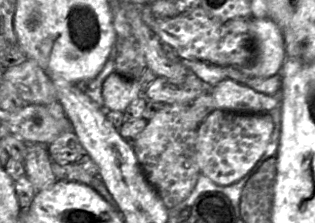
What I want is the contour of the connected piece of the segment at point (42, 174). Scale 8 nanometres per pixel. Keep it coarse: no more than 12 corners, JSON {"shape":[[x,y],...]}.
{"shape":[[27,143],[25,176],[36,191],[58,180],[48,144]]}

